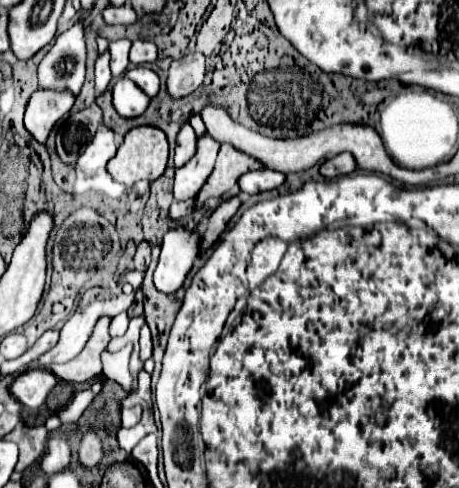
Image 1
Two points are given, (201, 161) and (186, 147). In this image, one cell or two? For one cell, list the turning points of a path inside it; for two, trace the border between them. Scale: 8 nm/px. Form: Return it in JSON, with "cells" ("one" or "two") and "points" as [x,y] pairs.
{"cells":"two","points":[[176,168],[183,167],[186,163],[191,162],[192,157],[195,155],[197,150],[197,138]]}

